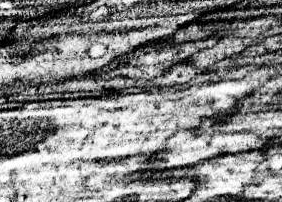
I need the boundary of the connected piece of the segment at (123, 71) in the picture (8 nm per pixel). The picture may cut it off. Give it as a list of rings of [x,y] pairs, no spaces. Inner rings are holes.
[[[210,37],[210,39],[188,41],[188,43],[173,47],[165,46],[161,50],[152,49],[144,55],[136,53],[130,57],[122,57],[110,69],[106,69],[106,73],[102,73],[102,77],[106,77],[106,79],[134,77],[134,79],[150,80],[160,76],[175,64],[186,63],[194,53],[198,53],[206,47],[214,47],[216,41],[218,41],[216,37]]]

